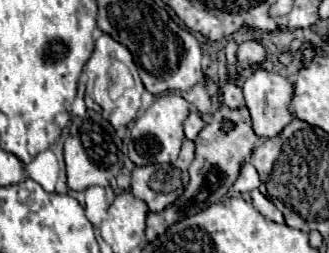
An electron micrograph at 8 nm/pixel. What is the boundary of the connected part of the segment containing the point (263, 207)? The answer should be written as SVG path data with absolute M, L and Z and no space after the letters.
M253 189L253 191L251 191L251 203L253 203L253 207L255 207L265 219L275 221L275 223L285 223L281 211L279 211L265 195L261 195L259 189Z

